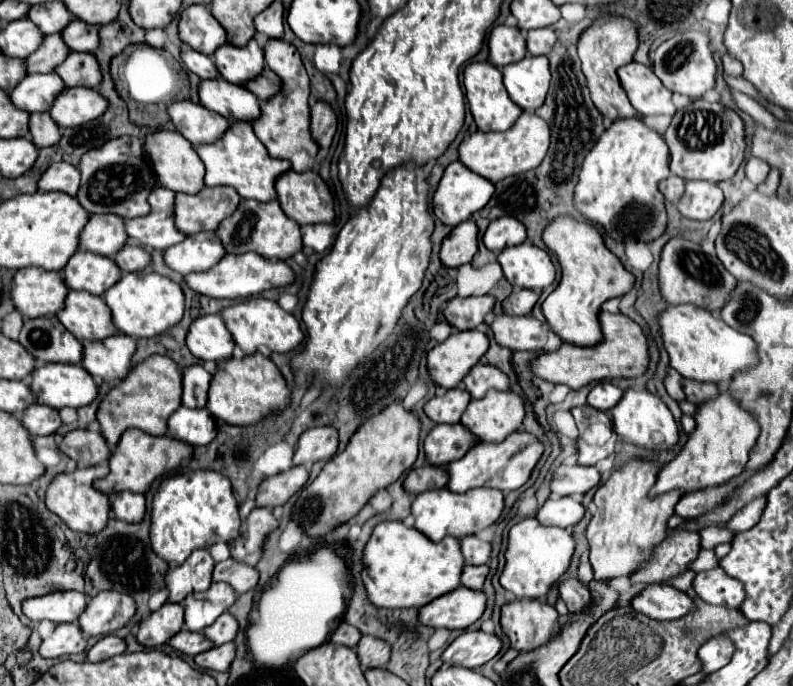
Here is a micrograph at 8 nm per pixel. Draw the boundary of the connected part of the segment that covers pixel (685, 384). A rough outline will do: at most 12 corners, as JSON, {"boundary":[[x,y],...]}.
{"boundary":[[682,379],[686,399],[694,405],[718,395],[716,383]]}

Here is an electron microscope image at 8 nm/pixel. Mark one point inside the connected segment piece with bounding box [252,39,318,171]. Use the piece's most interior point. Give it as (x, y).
(284, 127)

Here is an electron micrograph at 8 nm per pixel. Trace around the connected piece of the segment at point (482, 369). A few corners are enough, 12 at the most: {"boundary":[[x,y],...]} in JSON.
{"boundary":[[474,365],[462,383],[472,399],[508,389],[492,365]]}

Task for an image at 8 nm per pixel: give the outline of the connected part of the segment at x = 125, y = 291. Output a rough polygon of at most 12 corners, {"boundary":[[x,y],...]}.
{"boundary":[[124,273],[102,297],[116,329],[154,337],[182,319],[180,285]]}

